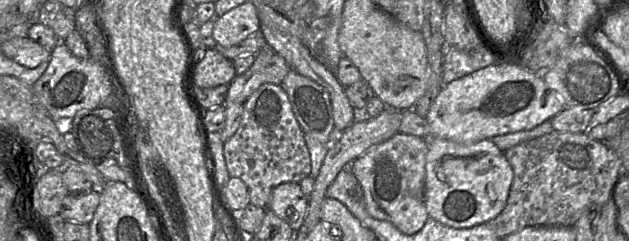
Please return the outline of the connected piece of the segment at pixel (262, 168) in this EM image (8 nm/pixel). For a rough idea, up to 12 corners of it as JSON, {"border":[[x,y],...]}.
{"border":[[281,85],[245,101],[224,143],[230,177],[268,209],[310,176],[304,132]]}

